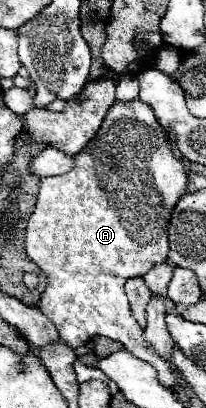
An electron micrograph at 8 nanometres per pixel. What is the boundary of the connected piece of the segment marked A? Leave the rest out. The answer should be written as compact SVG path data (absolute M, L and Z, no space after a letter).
M128 101L128 103L114 103L110 107L110 111L106 113L104 117L104 123L102 127L98 129L96 137L74 157L74 167L64 173L64 175L54 175L54 177L42 177L42 185L40 185L40 191L38 191L38 201L36 201L36 209L28 221L28 227L26 227L26 253L32 257L32 261L42 269L42 273L48 277L48 283L46 283L46 289L38 301L38 309L56 325L58 333L60 333L60 339L70 347L70 349L78 349L82 347L86 341L98 337L98 335L104 335L108 339L114 339L114 341L120 341L134 357L154 365L158 369L158 381L162 385L166 385L168 389L176 391L176 379L170 371L170 365L166 365L166 361L162 361L150 347L148 343L144 341L142 337L142 329L140 325L134 321L132 317L132 311L130 311L130 305L128 305L128 297L124 295L124 283L130 279L130 277L140 277L144 275L148 269L152 269L156 263L164 263L166 257L168 257L168 221L170 221L170 215L172 215L172 209L174 205L178 203L178 199L186 193L186 183L188 183L188 177L184 173L184 167L180 163L180 159L174 157L172 149L170 149L170 143L166 141L166 135L162 131L162 127L158 125L154 113L150 111L148 105L144 105L142 101Z

